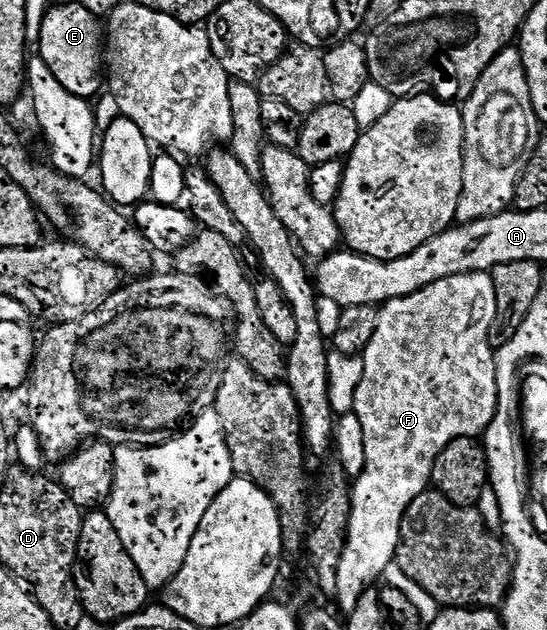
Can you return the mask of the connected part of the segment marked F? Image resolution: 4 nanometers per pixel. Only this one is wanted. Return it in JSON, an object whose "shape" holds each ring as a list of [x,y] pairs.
{"shape":[[[478,271],[471,274],[457,274],[447,277],[444,281],[434,282],[425,289],[409,297],[391,299],[381,309],[382,313],[377,317],[377,329],[368,347],[361,354],[363,361],[363,376],[361,385],[357,385],[357,397],[355,398],[354,414],[361,417],[361,425],[365,428],[365,469],[358,479],[354,480],[351,487],[351,516],[347,526],[347,541],[343,546],[341,561],[337,573],[337,585],[334,598],[339,599],[338,610],[350,613],[357,609],[357,603],[366,591],[376,586],[375,582],[387,571],[387,566],[395,563],[395,554],[399,548],[401,537],[401,521],[409,509],[409,505],[422,491],[428,490],[432,482],[431,474],[437,457],[450,443],[458,439],[473,439],[482,436],[487,426],[493,421],[497,413],[497,365],[495,364],[496,348],[491,346],[491,330],[493,321],[497,317],[497,295],[495,278],[490,272]]]}

